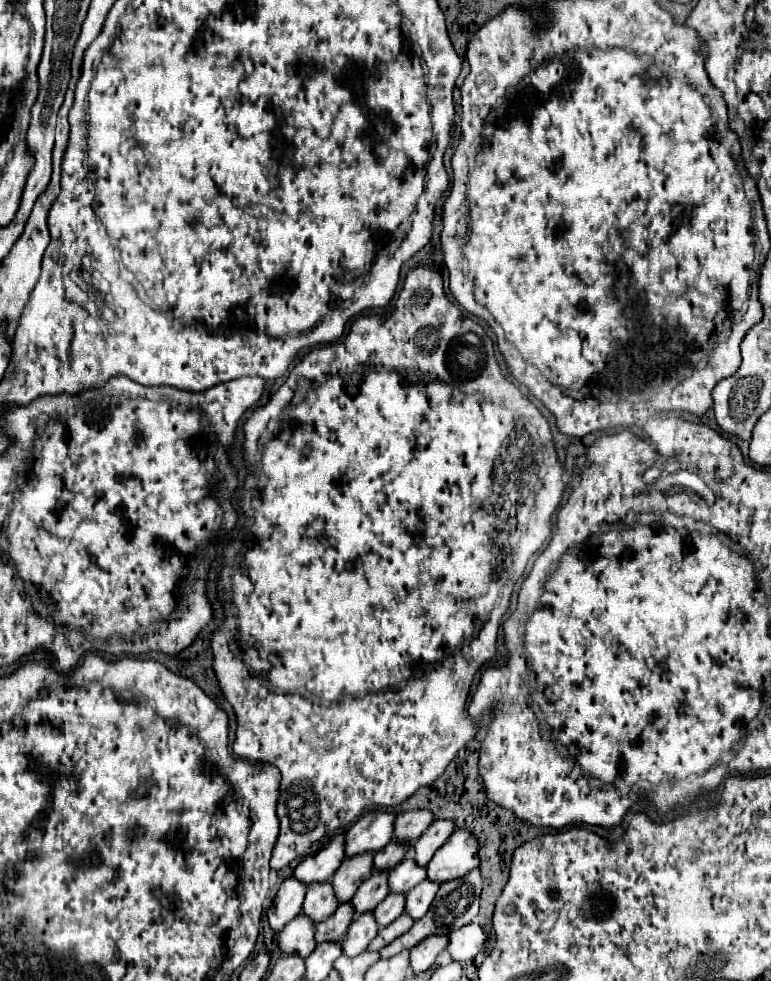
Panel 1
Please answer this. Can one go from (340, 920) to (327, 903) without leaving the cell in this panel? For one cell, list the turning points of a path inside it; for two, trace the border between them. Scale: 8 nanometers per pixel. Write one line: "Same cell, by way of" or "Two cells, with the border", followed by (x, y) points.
Two cells, with the border (317, 925), (320, 922), (326, 920), (326, 918), (329, 918), (336, 911), (336, 908), (338, 908), (339, 903)

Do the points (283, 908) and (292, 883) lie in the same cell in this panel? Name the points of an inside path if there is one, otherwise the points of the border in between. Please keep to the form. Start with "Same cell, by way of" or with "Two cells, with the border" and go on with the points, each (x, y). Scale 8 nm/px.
Same cell, by way of (288, 896)

